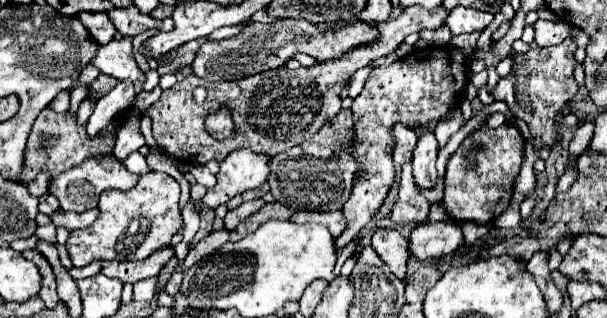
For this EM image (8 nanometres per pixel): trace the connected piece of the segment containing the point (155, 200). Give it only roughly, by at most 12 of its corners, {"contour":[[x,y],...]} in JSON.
{"contour":[[149,172],[101,194],[73,266],[145,260],[181,228],[179,184]]}

